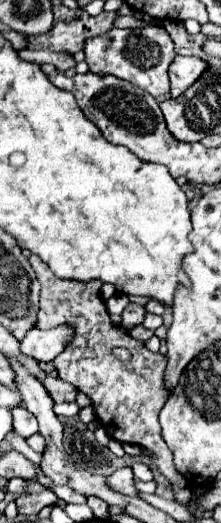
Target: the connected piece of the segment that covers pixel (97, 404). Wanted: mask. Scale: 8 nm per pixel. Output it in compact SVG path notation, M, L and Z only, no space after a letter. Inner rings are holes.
M30 256L30 264L36 272L36 278L40 280L40 312L36 320L36 328L48 330L56 328L60 324L68 324L74 330L74 338L70 344L66 344L64 352L60 352L52 364L58 372L58 378L64 382L70 382L76 390L84 392L94 408L94 414L102 422L104 430L110 438L126 444L138 444L142 448L148 448L154 452L150 458L158 470L170 480L174 490L174 500L178 504L188 506L192 500L192 490L188 480L176 472L172 450L166 446L164 438L160 436L160 424L158 414L168 398L168 390L164 388L164 368L166 368L166 356L150 352L144 344L128 336L124 328L118 328L110 322L108 310L104 300L100 298L100 280L92 282L74 282L74 280L60 280L52 274L52 270L38 258ZM116 346L124 346L130 350L132 358L130 362L120 362L112 350Z

